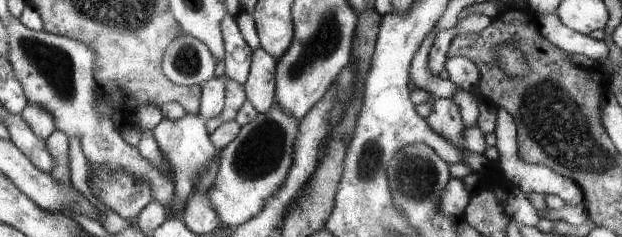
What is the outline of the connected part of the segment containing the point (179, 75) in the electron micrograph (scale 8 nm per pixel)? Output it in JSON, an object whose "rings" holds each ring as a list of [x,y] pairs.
{"rings":[[[184,32],[166,45],[161,69],[168,81],[188,88],[208,81],[220,70],[208,47]]]}

